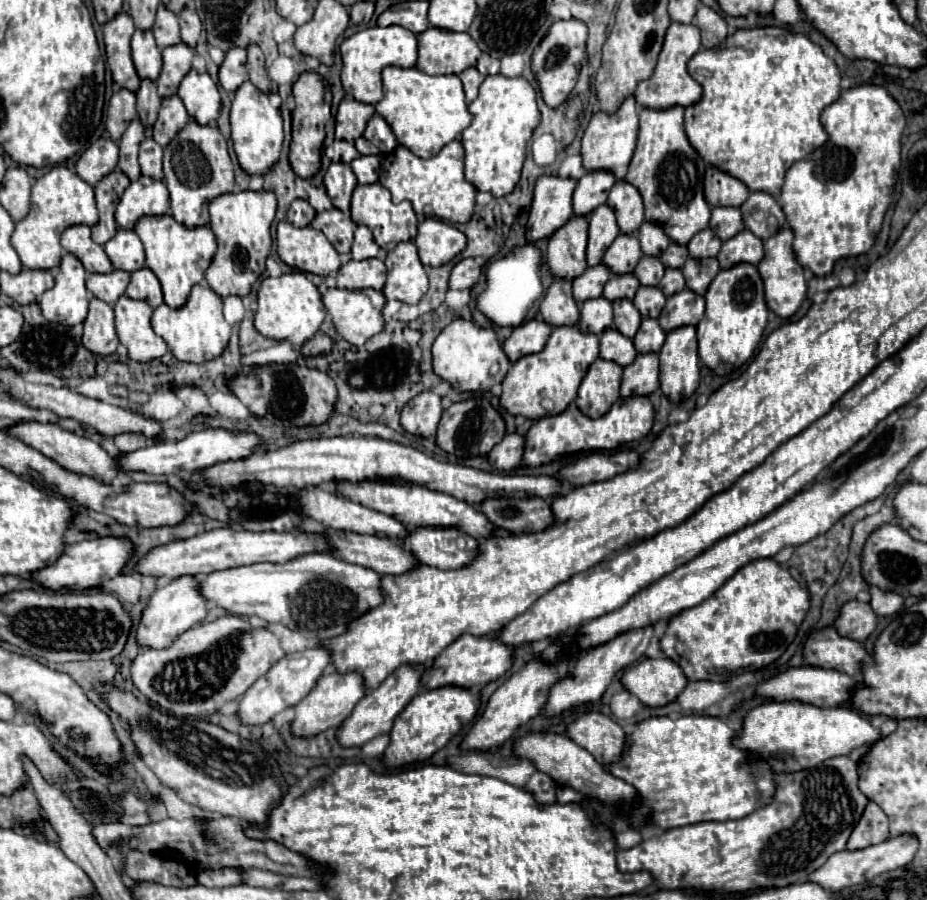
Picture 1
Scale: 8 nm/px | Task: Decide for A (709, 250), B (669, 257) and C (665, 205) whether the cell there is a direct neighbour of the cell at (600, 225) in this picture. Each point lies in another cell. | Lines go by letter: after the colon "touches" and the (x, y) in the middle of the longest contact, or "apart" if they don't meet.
A: apart
B: apart
C: apart

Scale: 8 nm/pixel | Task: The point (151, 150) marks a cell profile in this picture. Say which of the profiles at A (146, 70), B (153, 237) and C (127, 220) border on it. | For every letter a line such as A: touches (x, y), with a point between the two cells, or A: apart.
A: apart
B: apart
C: touches (152, 178)

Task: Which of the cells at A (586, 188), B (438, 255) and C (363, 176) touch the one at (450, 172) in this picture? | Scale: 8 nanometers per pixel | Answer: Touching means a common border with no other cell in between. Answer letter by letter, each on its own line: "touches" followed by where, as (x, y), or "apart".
A: apart
B: touches (436, 218)
C: touches (380, 169)

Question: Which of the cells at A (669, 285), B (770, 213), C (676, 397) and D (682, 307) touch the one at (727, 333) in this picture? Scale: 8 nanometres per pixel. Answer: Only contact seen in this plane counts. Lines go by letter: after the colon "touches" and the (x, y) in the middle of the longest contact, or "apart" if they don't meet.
A: apart
B: apart
C: touches (697, 347)
D: touches (704, 310)

